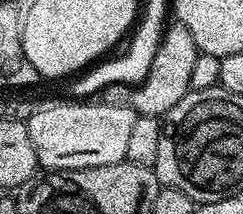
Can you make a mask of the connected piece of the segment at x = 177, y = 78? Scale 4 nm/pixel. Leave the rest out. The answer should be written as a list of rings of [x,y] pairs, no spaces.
[[[172,22],[165,27],[158,50],[154,54],[154,62],[150,70],[139,84],[112,84],[103,89],[102,100],[106,104],[126,106],[141,116],[165,117],[168,111],[190,90],[190,70],[194,70],[194,62],[198,49],[194,42],[194,34],[186,30],[179,22]]]

